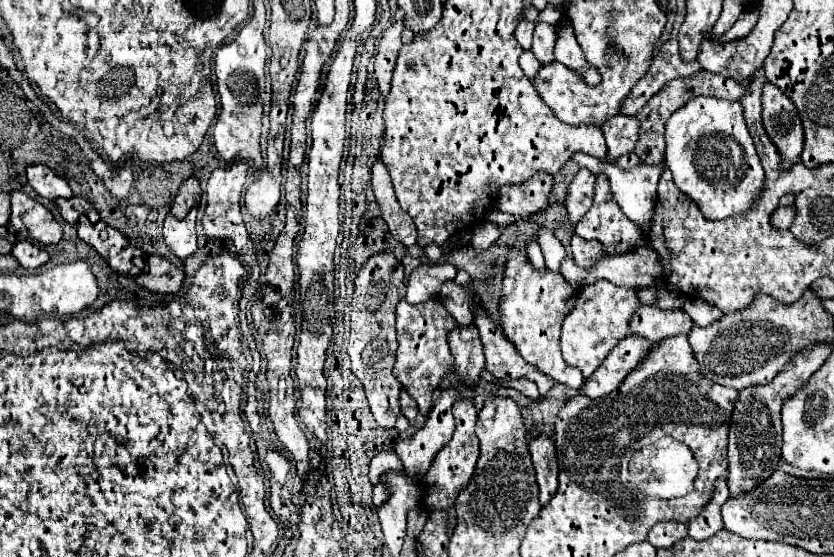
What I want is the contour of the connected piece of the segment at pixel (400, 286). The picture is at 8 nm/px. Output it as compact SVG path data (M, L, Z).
M384 251L384 253L376 253L372 257L368 257L362 265L362 269L358 271L356 279L354 279L354 295L352 295L352 303L350 303L350 339L348 339L348 357L352 361L352 373L362 381L364 391L366 391L366 399L370 403L372 415L376 419L376 423L384 429L394 429L396 425L396 417L400 415L398 411L398 397L402 391L400 381L394 377L392 369L394 369L394 361L396 361L396 349L398 349L398 341L396 341L396 333L394 333L394 309L396 303L404 299L406 293L406 285L404 285L404 267L402 263L394 257L394 253Z

